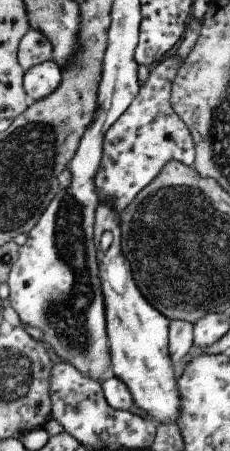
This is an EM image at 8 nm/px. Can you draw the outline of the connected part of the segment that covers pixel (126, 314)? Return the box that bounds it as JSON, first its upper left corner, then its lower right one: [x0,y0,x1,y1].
[94,202,183,424]

